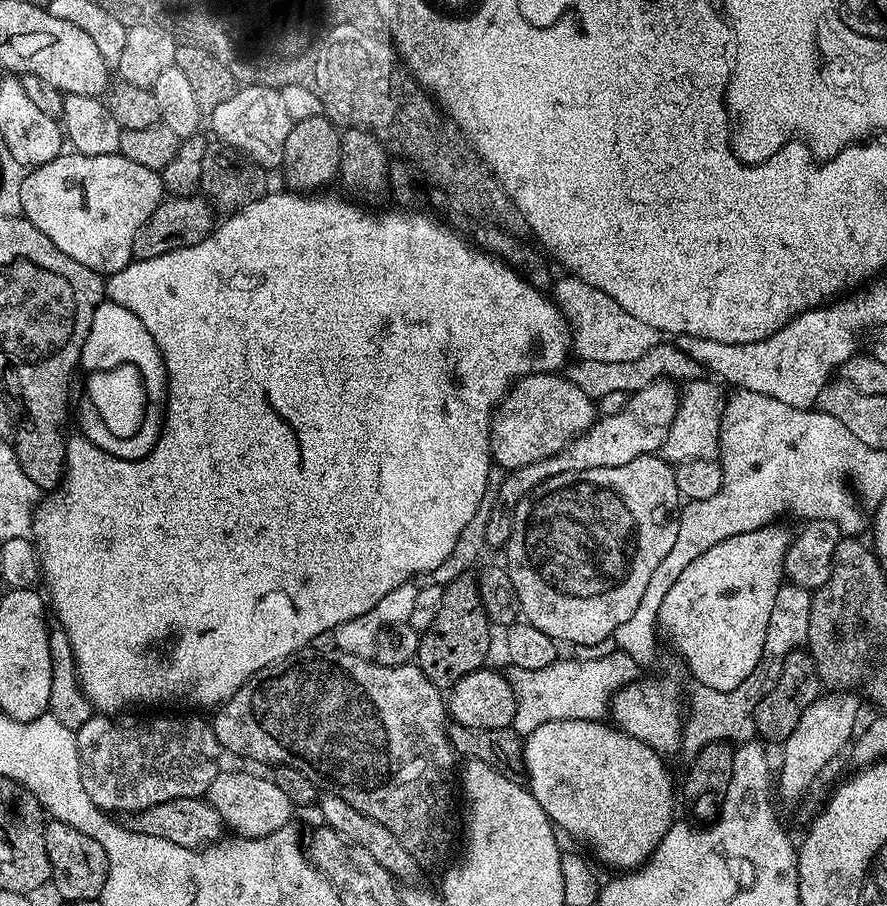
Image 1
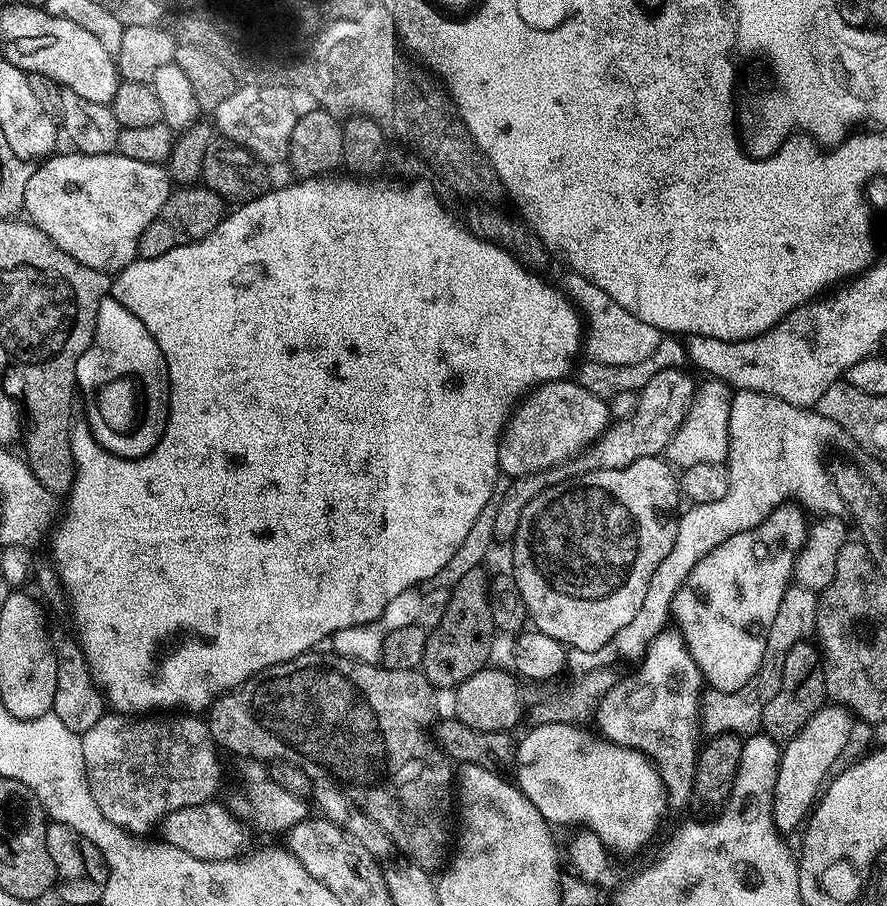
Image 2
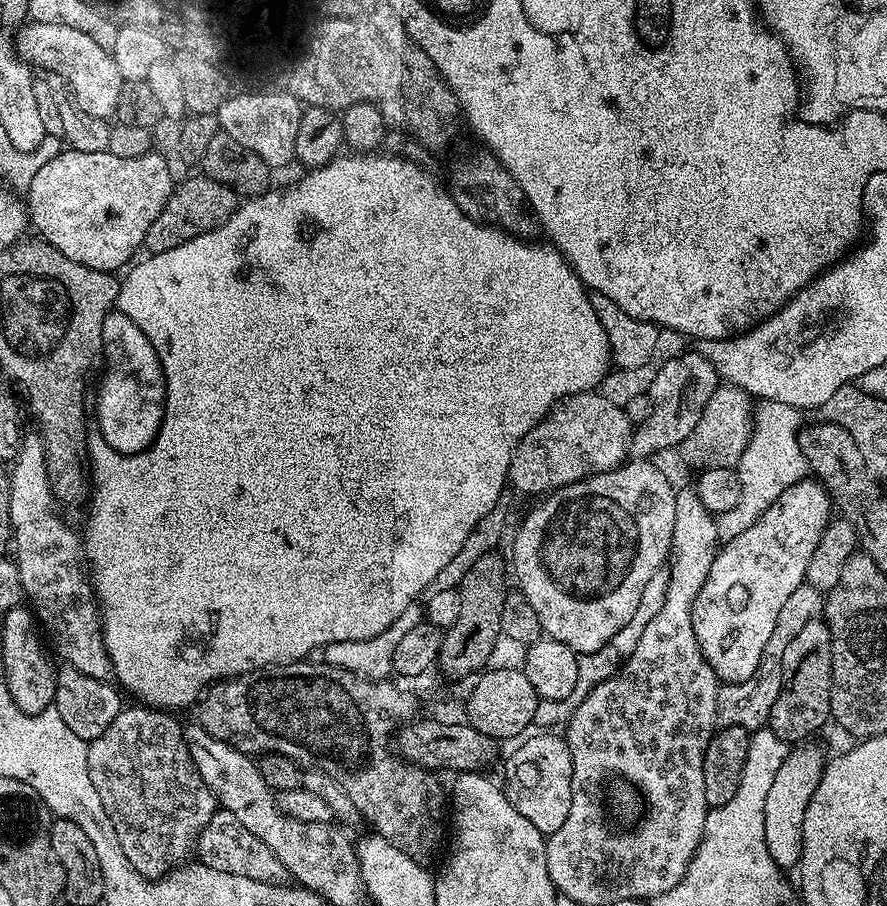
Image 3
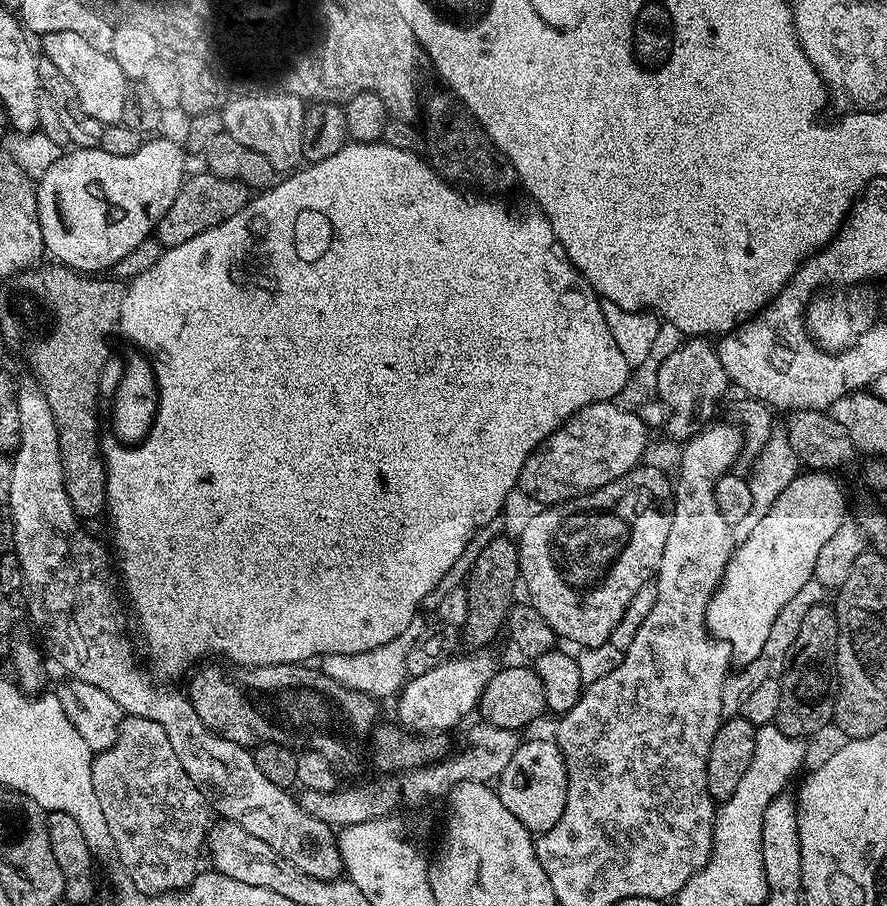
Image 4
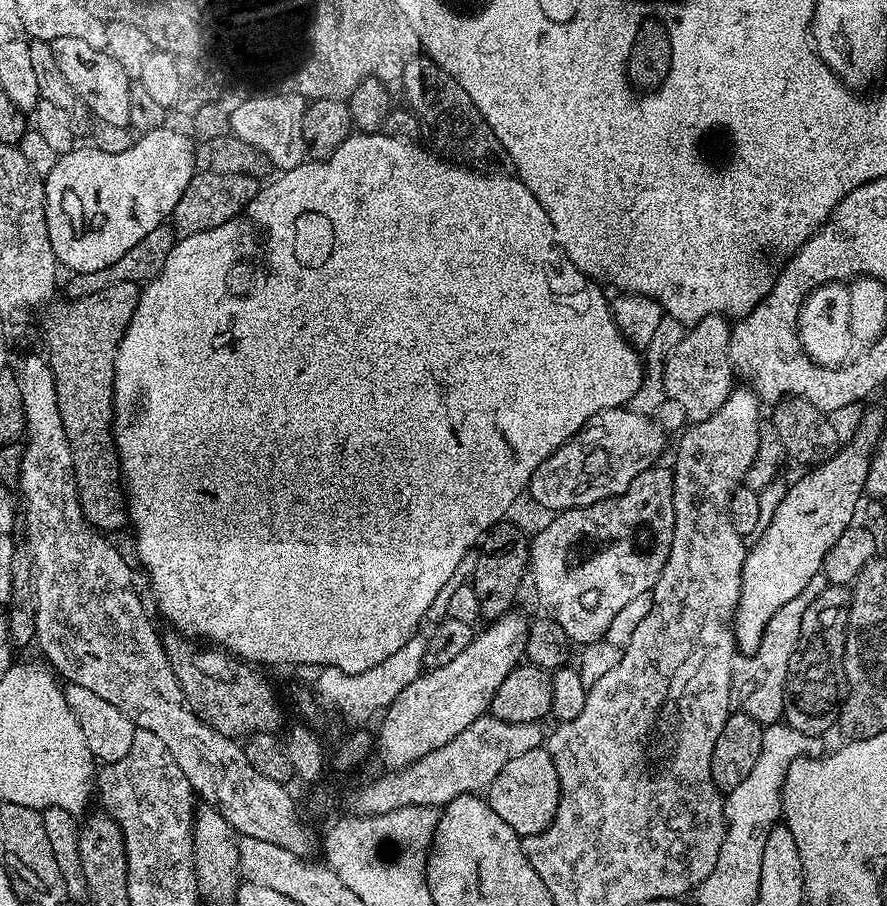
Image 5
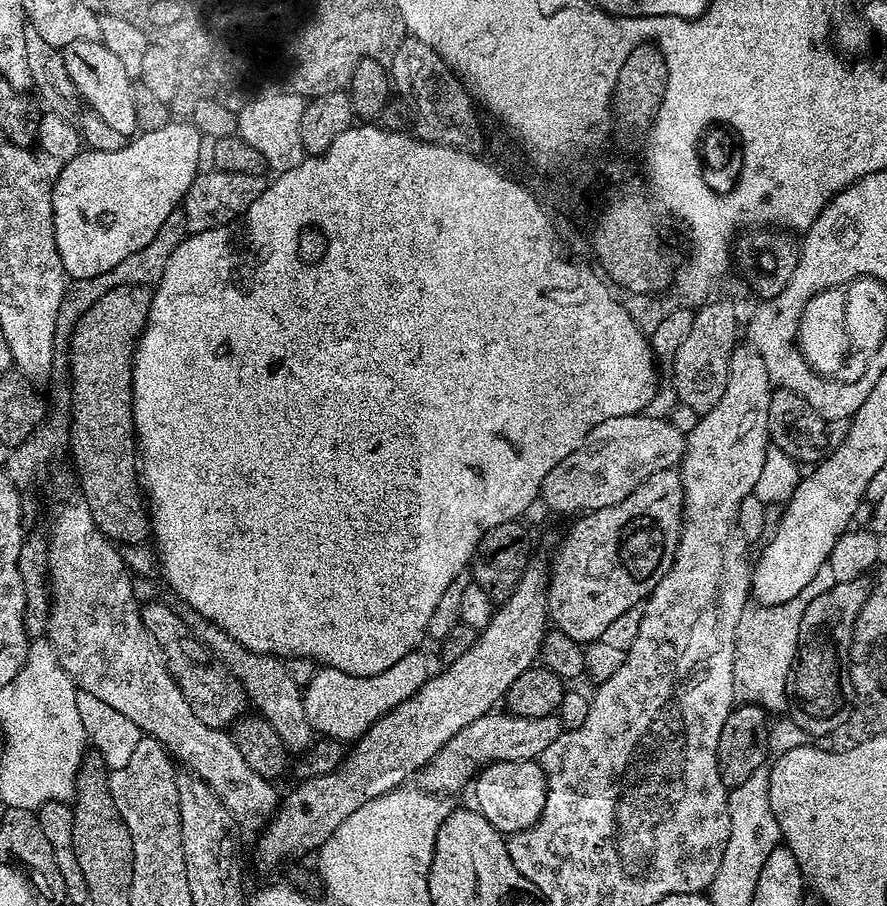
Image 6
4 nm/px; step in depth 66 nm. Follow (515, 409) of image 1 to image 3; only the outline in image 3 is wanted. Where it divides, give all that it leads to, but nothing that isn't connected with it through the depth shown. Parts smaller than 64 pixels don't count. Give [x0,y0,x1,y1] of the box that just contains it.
[508,391,634,496]

